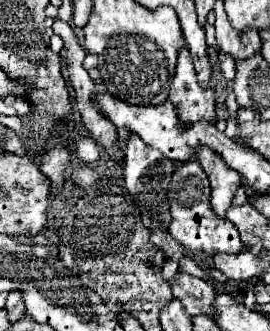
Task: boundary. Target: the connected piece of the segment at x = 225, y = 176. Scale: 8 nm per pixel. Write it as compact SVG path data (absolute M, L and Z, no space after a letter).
M198 148L198 162L202 164L204 172L208 174L210 186L212 186L212 208L214 212L224 218L226 210L232 204L232 196L242 180L238 172L232 168L226 168L226 162L218 156L218 152L210 152L210 148Z

